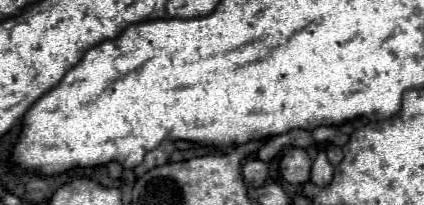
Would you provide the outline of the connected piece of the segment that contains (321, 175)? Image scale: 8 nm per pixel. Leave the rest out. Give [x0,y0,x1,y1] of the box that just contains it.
[311,151,333,187]

